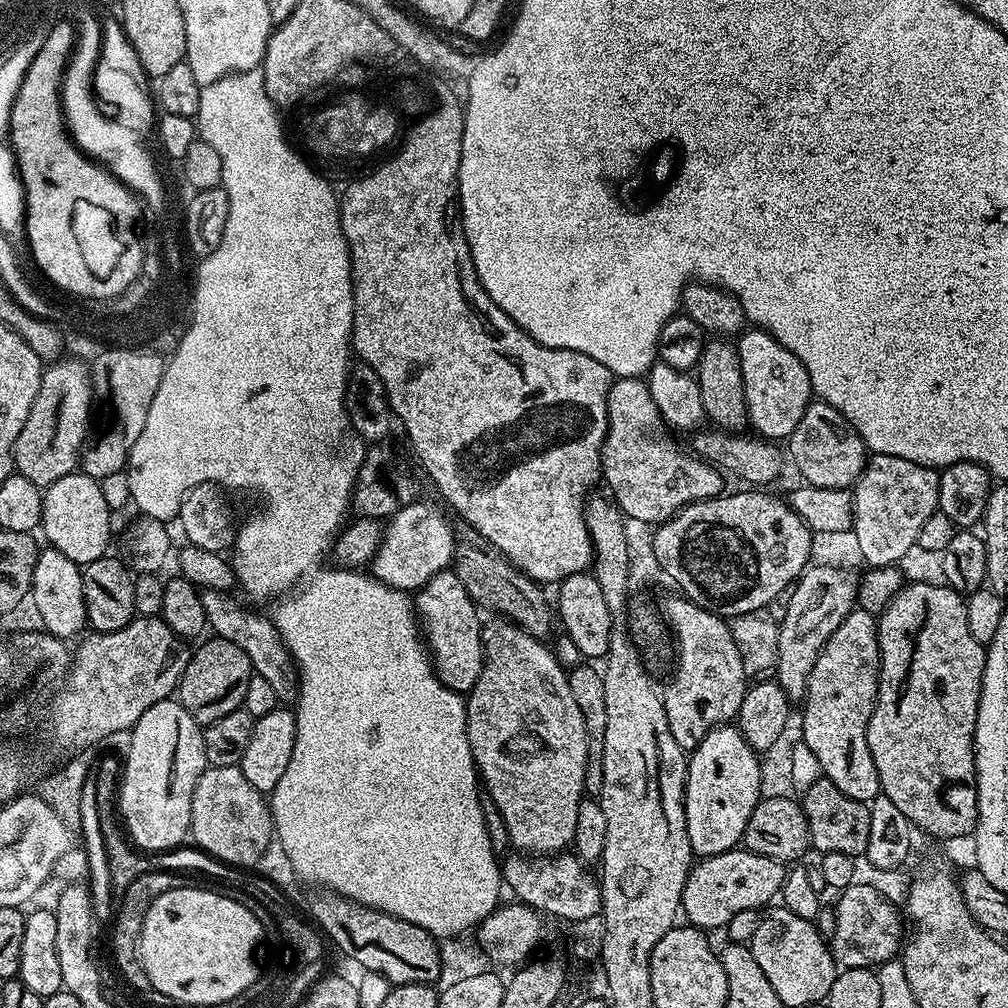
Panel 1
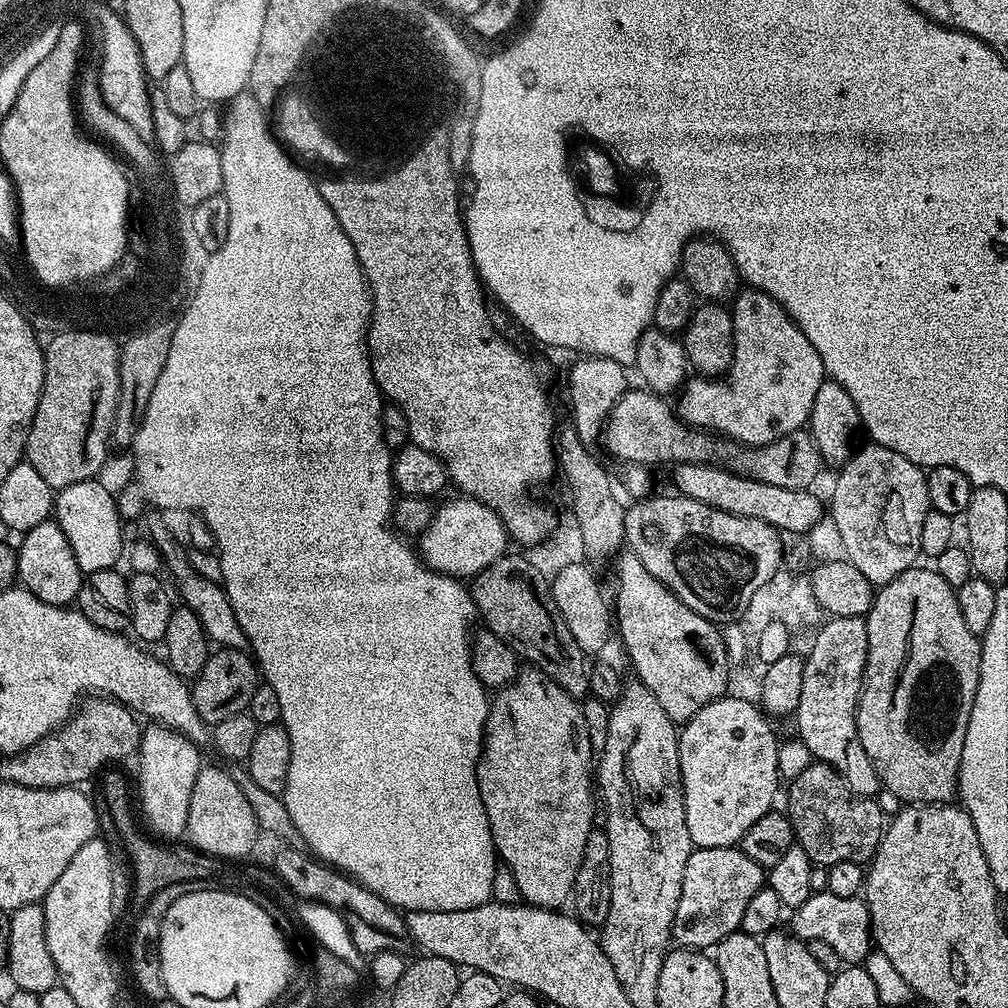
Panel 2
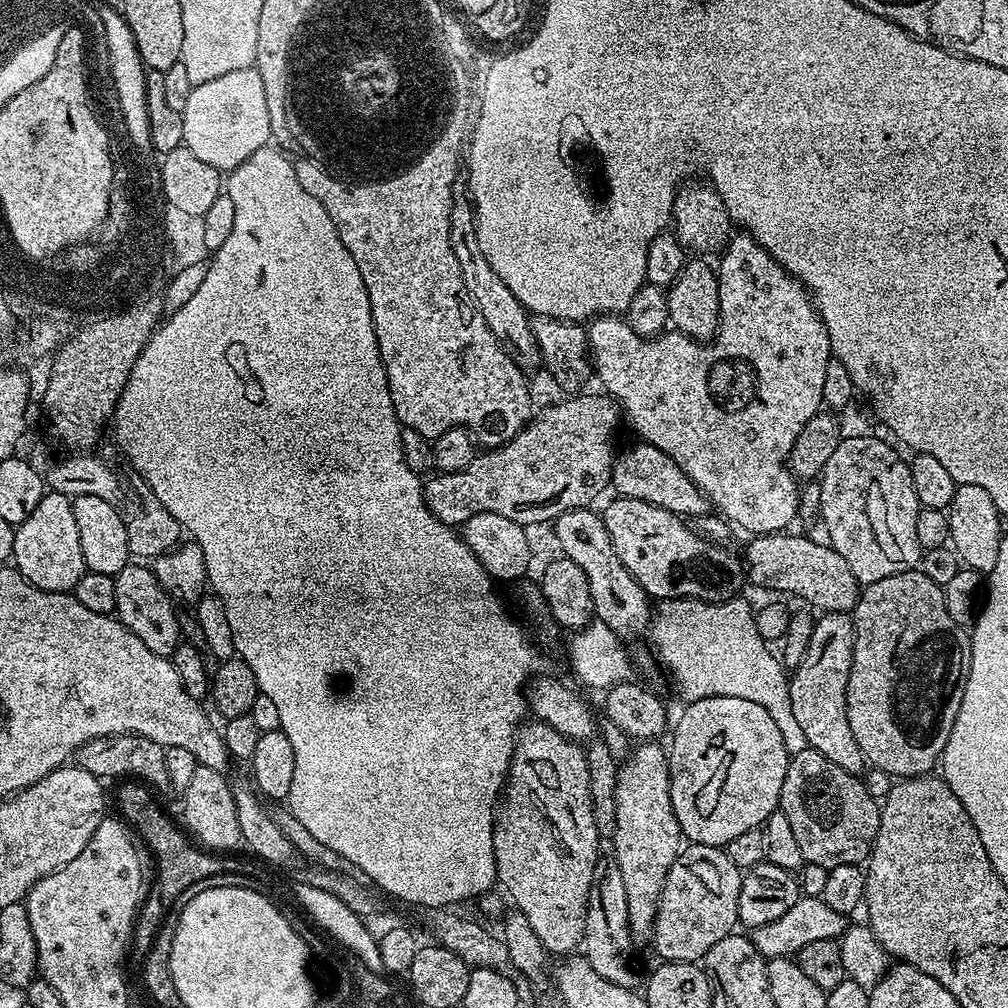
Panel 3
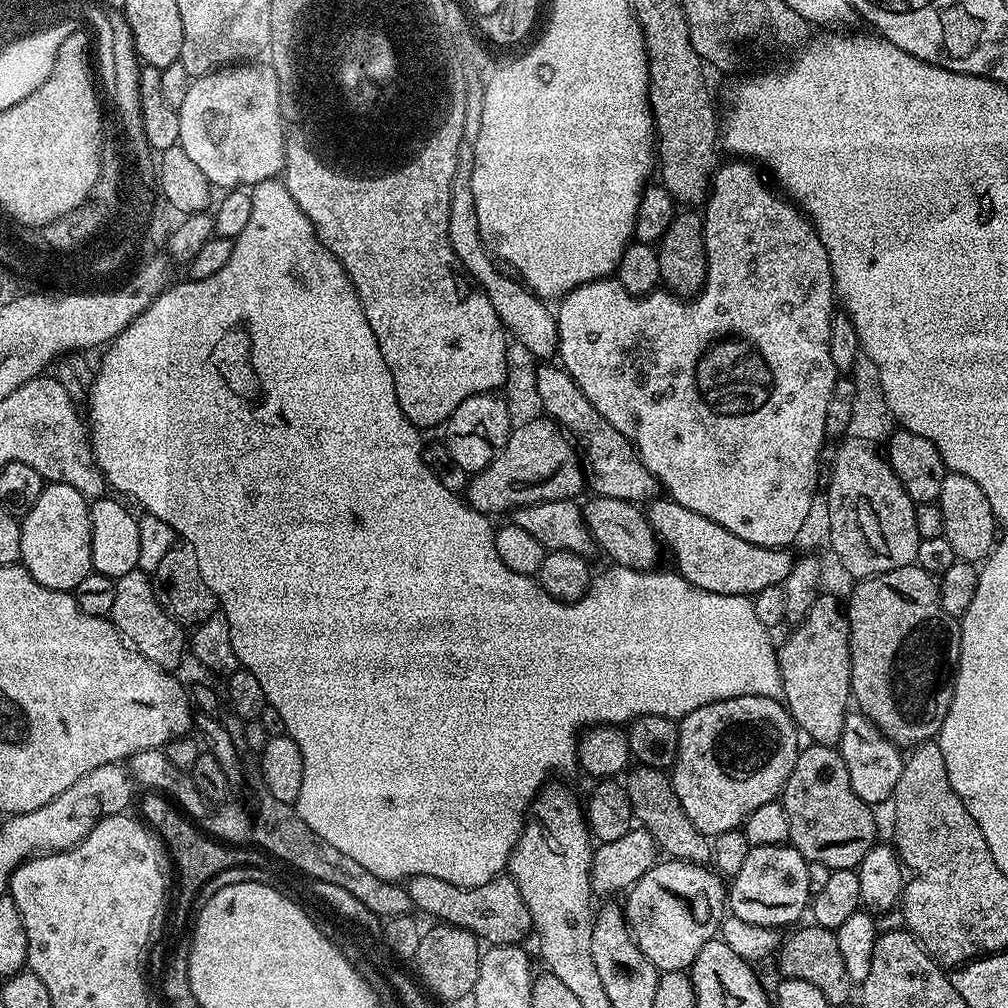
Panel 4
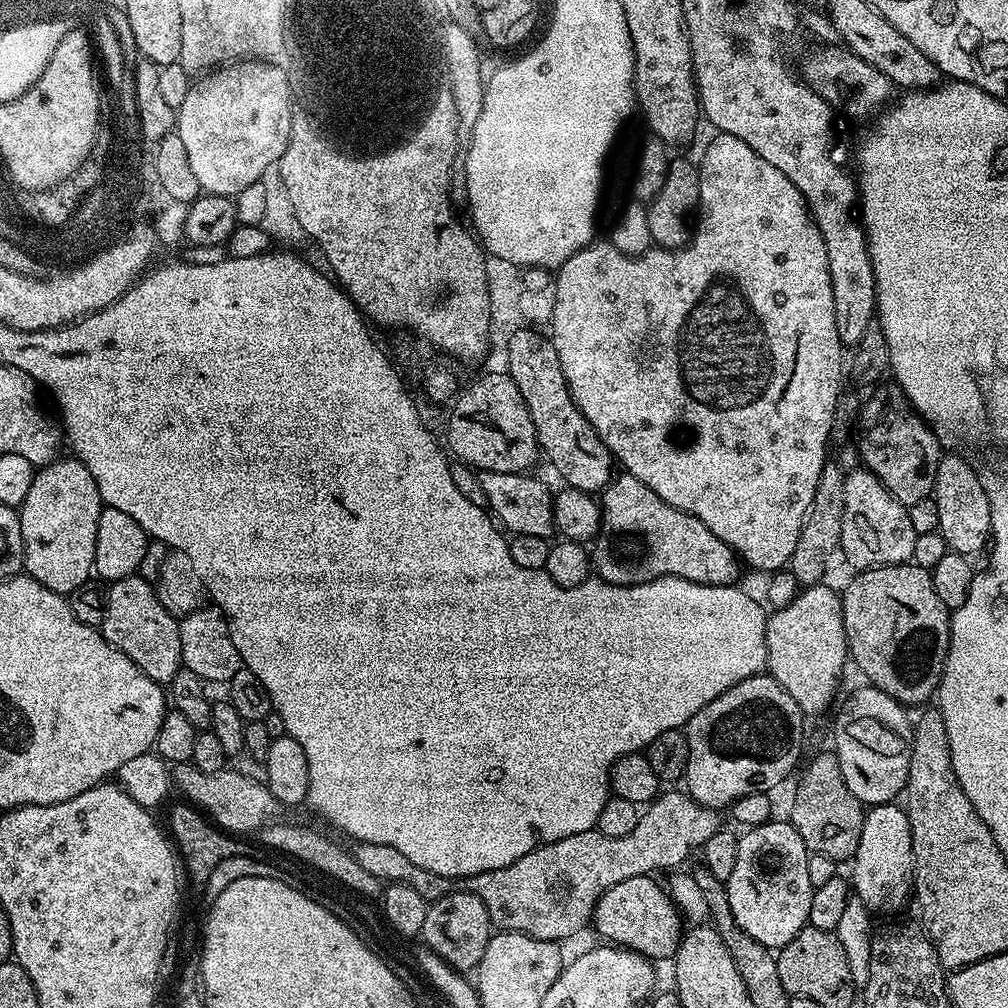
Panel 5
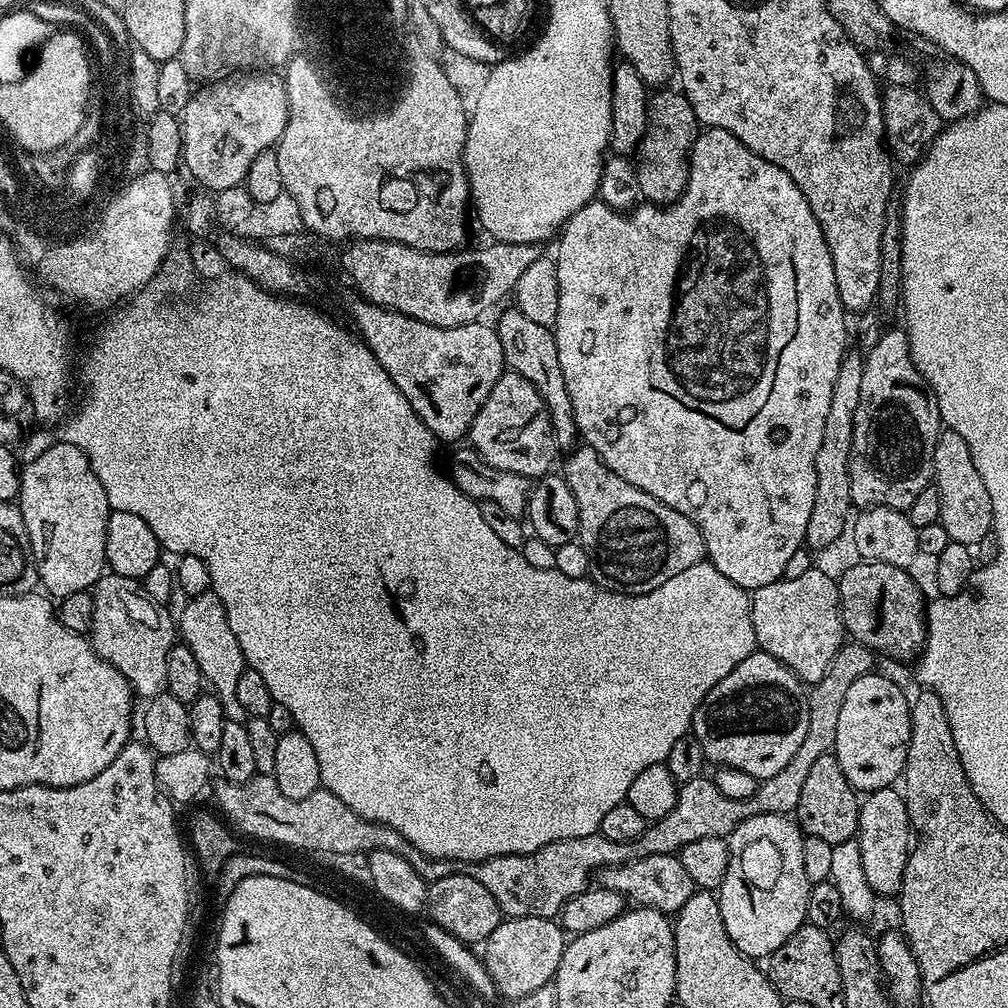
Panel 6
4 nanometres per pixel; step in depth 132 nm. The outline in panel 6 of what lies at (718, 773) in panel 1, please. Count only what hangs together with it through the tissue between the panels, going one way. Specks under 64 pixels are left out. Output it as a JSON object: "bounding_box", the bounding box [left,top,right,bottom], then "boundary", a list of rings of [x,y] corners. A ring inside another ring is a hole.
{"bounding_box":[690,650,810,781],"boundary":[[[757,650],[751,652],[746,658],[742,658],[742,662],[738,662],[738,666],[734,666],[734,670],[730,670],[730,674],[726,674],[726,678],[722,678],[722,682],[718,682],[718,686],[714,686],[714,690],[710,690],[706,694],[706,698],[700,703],[698,710],[692,716],[690,732],[691,735],[698,738],[698,742],[704,751],[705,761],[709,765],[746,770],[746,774],[754,774],[756,780],[762,781],[766,778],[774,778],[774,774],[778,774],[778,770],[782,770],[782,766],[786,766],[790,762],[790,758],[794,758],[794,754],[798,754],[798,746],[802,746],[802,738],[806,738],[809,726],[810,706],[808,705],[808,692],[804,681],[799,680],[786,665],[778,662],[778,658],[774,658],[769,652]]]}

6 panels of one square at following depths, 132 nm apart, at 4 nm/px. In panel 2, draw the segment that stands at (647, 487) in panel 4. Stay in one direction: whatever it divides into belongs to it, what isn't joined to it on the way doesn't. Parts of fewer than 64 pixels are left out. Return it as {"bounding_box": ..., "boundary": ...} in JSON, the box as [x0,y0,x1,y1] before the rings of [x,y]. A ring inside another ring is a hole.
{"bounding_box":[671,464,826,534],"boundary":[[[677,464],[671,469],[675,491],[689,496],[711,508],[726,514],[738,514],[744,518],[758,518],[781,533],[807,534],[826,516],[825,501],[815,497],[809,489],[786,490],[782,486],[770,486],[770,482],[749,480],[747,475],[737,474],[715,464]]]}

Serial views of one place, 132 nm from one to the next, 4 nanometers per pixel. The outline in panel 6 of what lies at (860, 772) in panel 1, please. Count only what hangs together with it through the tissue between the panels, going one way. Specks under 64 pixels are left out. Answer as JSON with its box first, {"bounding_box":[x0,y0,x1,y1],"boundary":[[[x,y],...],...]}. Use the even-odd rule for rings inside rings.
{"bounding_box":[750,566,846,685],"boundary":[[[814,566],[806,570],[806,574],[798,574],[798,578],[781,578],[770,582],[770,586],[755,589],[750,599],[757,649],[778,658],[778,662],[786,665],[805,685],[818,683],[822,674],[830,670],[830,662],[834,662],[838,650],[846,643],[844,619],[840,616],[840,590],[837,581],[833,577],[831,580],[820,566]]]}

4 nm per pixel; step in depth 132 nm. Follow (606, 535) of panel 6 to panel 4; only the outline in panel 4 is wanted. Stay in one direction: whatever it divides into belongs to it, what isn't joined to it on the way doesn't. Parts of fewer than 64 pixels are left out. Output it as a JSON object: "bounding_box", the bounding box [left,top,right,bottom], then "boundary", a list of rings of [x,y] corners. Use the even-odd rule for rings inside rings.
{"bounding_box":[646,498,794,598],"boundary":[[[670,498],[660,499],[653,499],[647,505],[646,515],[656,532],[656,539],[667,551],[668,548],[672,551],[675,571],[686,582],[714,594],[749,598],[766,590],[766,586],[783,585],[794,561],[788,548],[754,546],[754,542],[730,534],[730,530],[718,526],[718,522],[710,522],[710,518],[702,518],[702,514],[694,514],[694,510],[686,510],[686,506]]]}

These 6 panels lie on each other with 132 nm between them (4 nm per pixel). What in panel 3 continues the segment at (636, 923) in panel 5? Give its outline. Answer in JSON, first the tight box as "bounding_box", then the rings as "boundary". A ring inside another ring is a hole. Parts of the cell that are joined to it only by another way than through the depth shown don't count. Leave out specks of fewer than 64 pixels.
{"bounding_box":[650,843,742,962],"boundary":[[[689,843],[677,856],[670,874],[666,874],[664,889],[656,907],[656,921],[650,943],[656,947],[664,962],[700,962],[722,938],[733,935],[740,915],[738,894],[742,879],[741,869],[730,862],[724,848]]]}

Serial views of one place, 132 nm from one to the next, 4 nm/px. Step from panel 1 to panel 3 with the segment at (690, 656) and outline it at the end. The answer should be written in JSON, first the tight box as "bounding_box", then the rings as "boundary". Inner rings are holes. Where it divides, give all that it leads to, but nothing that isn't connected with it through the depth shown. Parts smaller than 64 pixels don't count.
{"bounding_box":[554,507,654,638],"boundary":[[[591,507],[570,510],[554,521],[561,553],[585,572],[586,582],[590,582],[592,610],[599,623],[610,626],[610,630],[614,630],[614,634],[621,638],[636,636],[639,632],[647,633],[654,615],[650,597],[628,573],[626,566],[622,566],[614,550],[614,542],[610,542],[603,515],[599,511],[592,511],[596,510]]]}

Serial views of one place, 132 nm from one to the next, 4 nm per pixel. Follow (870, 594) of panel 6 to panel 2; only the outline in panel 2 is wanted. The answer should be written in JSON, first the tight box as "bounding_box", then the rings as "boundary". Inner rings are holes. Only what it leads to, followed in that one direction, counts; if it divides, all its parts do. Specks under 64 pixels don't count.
{"bounding_box":[856,567,982,805],"boundary":[[[920,567],[907,568],[889,584],[879,585],[875,593],[866,617],[868,653],[856,725],[862,750],[866,750],[866,758],[870,758],[883,788],[896,794],[905,805],[947,804],[957,795],[960,783],[962,746],[980,681],[982,640],[970,634],[958,606],[956,589],[931,567]]]}

